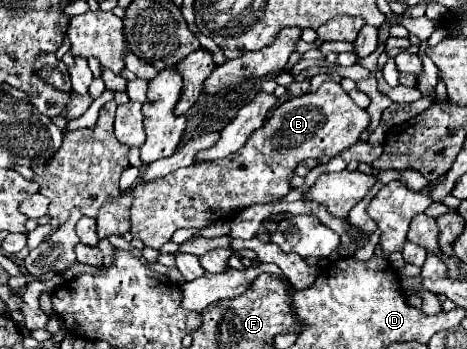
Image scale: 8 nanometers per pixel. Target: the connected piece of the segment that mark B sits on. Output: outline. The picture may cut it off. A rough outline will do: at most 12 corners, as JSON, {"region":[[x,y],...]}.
{"region":[[339,83],[277,107],[237,153],[133,187],[129,233],[161,249],[279,201],[369,113]]}

